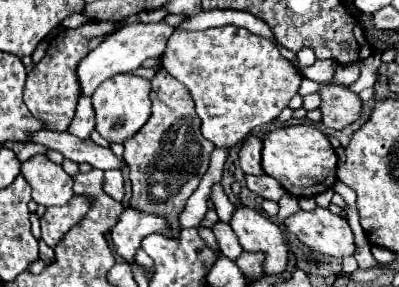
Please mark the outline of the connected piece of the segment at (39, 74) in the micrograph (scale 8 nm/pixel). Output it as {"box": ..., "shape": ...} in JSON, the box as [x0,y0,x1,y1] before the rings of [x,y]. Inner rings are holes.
{"box":[24,21,116,131],"shape":[[[90,21],[78,29],[64,29],[60,31],[52,41],[50,47],[40,63],[36,63],[26,79],[24,89],[24,103],[32,111],[34,117],[38,117],[46,129],[50,131],[66,131],[72,123],[76,103],[80,97],[80,87],[76,81],[76,65],[82,55],[88,53],[88,43],[94,37],[102,37],[112,33],[116,23],[112,21]]]}

